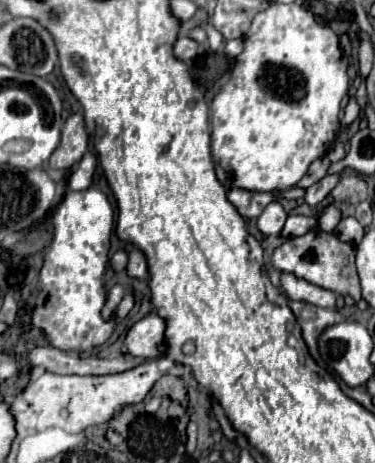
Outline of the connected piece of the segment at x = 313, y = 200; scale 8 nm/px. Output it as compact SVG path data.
M327 174L323 180L319 180L319 182L315 182L313 186L309 186L309 188L305 190L305 202L307 202L309 206L317 206L317 204L325 202L327 196L329 196L329 192L337 186L339 178L341 178L341 174Z

